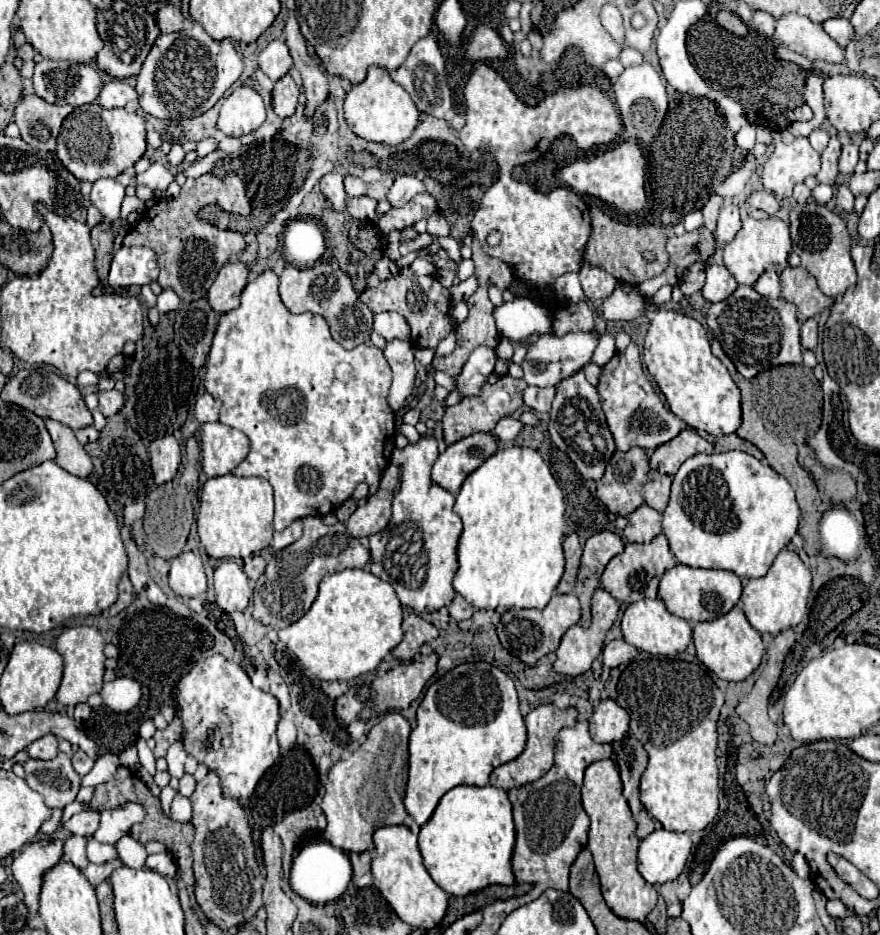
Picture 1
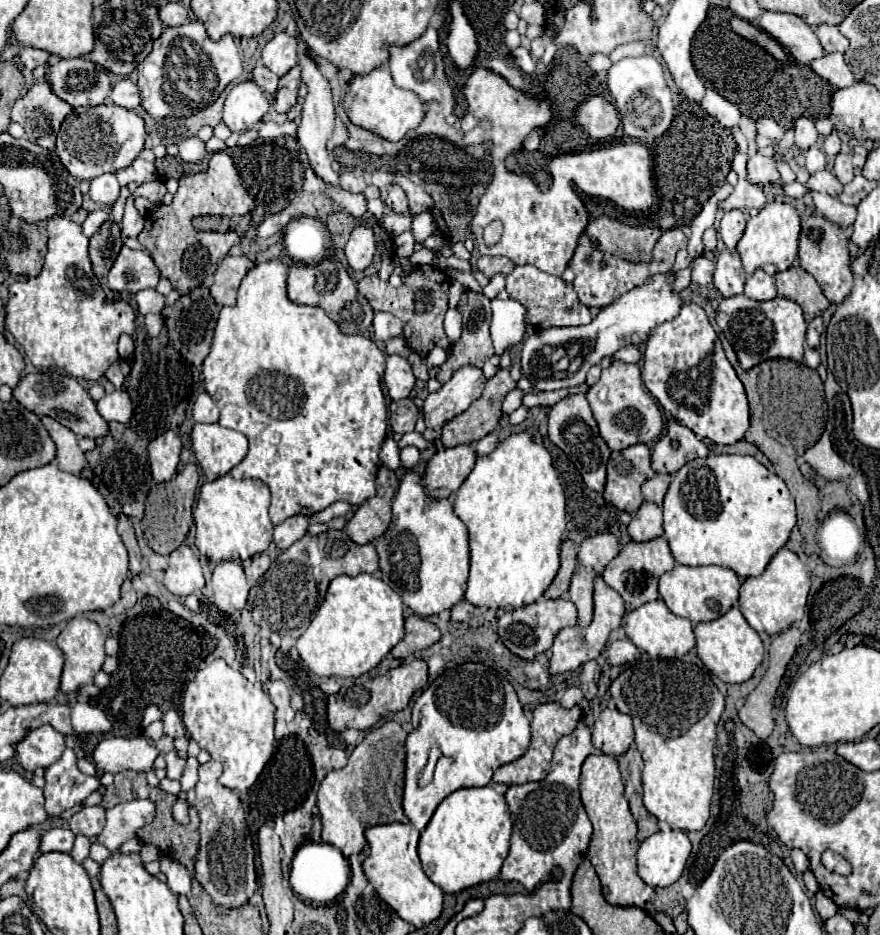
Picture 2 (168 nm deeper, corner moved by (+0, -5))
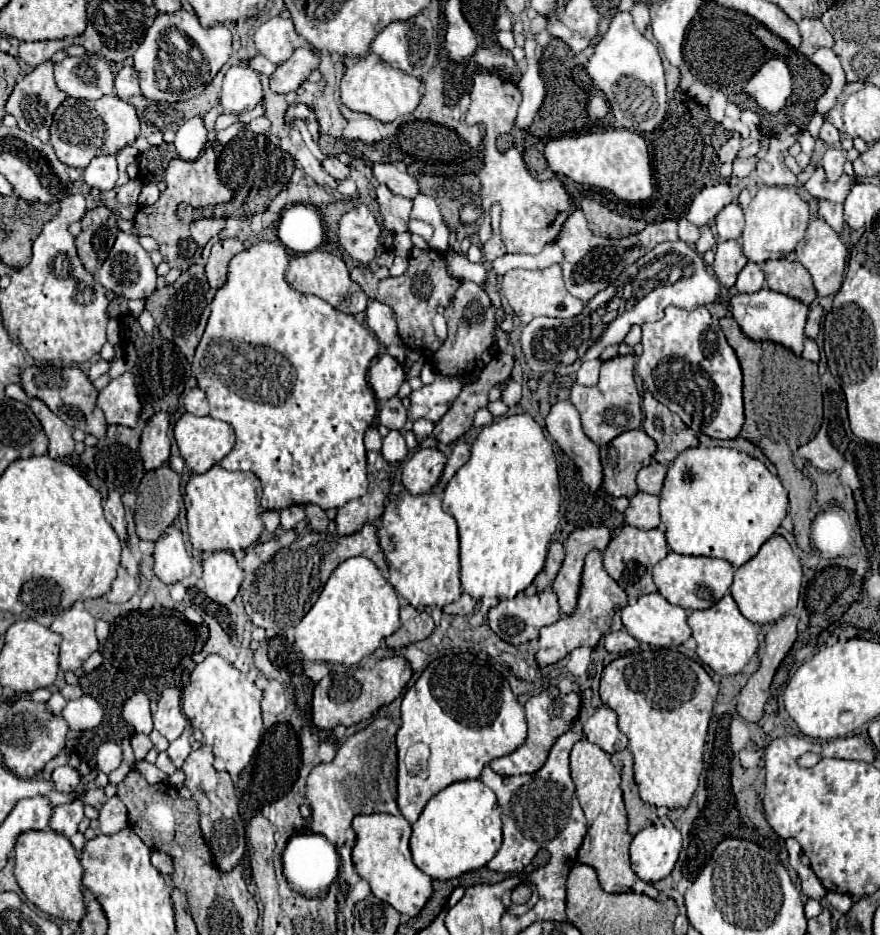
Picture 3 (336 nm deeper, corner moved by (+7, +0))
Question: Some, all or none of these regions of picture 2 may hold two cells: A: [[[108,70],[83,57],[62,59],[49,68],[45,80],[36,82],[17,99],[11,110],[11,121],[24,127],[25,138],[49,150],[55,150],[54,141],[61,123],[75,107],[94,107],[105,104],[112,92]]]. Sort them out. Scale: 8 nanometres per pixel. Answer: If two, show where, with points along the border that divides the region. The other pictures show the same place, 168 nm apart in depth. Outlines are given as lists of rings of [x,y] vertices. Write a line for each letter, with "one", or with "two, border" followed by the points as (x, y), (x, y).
A: two, border (45, 80), (55, 94), (73, 107)

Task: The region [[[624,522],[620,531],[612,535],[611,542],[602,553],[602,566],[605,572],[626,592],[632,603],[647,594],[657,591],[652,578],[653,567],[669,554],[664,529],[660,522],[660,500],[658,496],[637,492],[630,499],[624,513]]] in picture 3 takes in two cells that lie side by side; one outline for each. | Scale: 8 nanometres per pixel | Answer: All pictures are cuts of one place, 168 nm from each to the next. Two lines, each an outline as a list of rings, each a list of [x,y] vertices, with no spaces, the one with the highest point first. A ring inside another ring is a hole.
[[[637,492],[630,499],[627,510],[624,513],[626,525],[640,530],[653,530],[661,526],[660,500],[658,496]]]
[[[623,525],[620,531],[612,535],[611,542],[602,553],[602,566],[605,572],[626,592],[632,603],[647,594],[657,591],[652,578],[653,567],[669,554],[664,529],[662,526],[653,530],[640,530],[633,526]]]

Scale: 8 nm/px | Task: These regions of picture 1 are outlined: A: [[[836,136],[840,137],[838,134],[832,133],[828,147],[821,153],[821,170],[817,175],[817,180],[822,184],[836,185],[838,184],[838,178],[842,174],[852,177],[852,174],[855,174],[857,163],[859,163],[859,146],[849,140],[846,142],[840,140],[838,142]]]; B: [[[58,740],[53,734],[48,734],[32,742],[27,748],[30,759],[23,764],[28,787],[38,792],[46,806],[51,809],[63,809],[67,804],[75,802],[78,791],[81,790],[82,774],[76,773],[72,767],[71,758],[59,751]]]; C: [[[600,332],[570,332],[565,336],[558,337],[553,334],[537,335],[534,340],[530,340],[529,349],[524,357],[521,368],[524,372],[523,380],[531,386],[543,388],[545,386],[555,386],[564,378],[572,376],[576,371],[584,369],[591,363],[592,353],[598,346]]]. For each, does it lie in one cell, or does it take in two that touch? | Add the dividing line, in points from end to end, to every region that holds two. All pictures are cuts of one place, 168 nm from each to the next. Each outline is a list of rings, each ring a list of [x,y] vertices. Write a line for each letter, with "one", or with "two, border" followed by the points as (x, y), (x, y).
A: two, border (842, 142), (838, 158), (839, 175)
B: two, border (59, 751), (51, 759), (30, 758)
C: one

